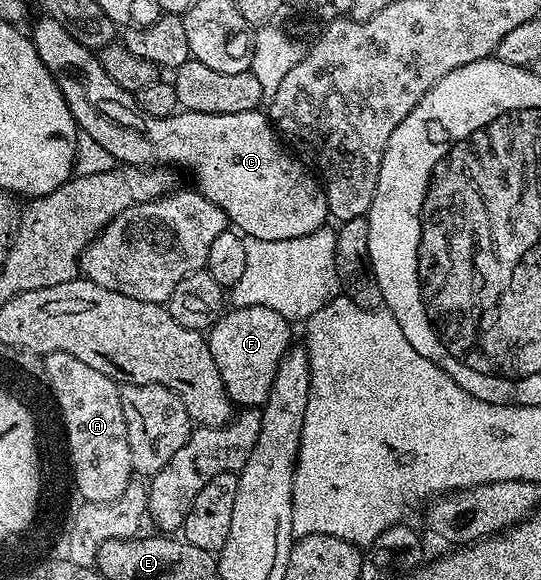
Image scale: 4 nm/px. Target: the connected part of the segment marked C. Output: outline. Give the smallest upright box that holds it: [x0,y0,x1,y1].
[29,17,328,241]

